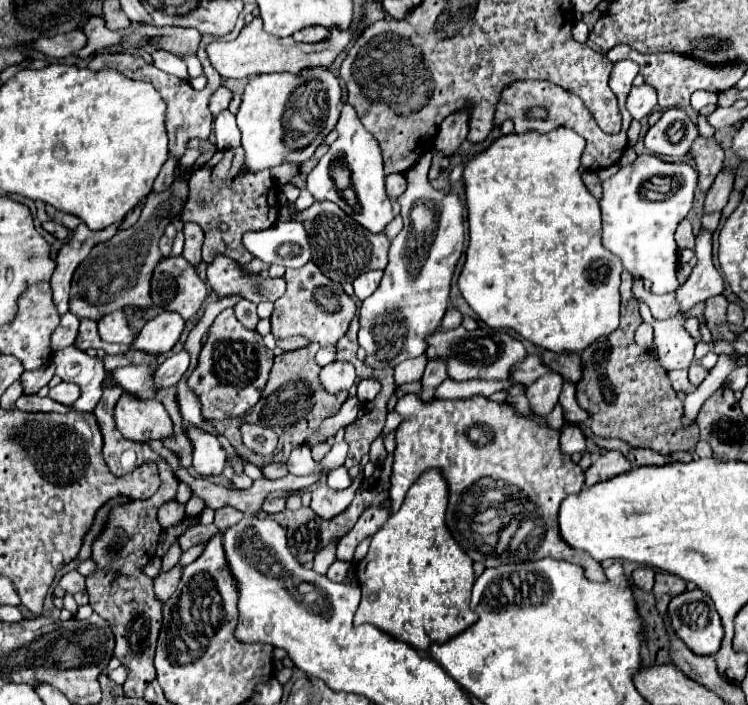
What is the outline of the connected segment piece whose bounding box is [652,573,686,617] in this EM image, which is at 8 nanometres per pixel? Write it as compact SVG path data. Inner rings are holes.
M656 573L656 583L654 583L654 597L656 597L656 609L662 617L666 617L666 609L672 597L676 597L678 593L686 591L686 583L670 573Z

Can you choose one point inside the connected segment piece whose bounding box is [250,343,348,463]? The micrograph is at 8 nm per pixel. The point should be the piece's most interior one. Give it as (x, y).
(294, 377)

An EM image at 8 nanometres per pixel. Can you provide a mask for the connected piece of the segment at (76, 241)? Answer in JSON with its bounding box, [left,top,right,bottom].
[50,221,122,315]

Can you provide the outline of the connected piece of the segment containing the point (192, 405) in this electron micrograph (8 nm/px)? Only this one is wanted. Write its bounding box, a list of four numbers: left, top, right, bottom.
[178,379,218,435]

